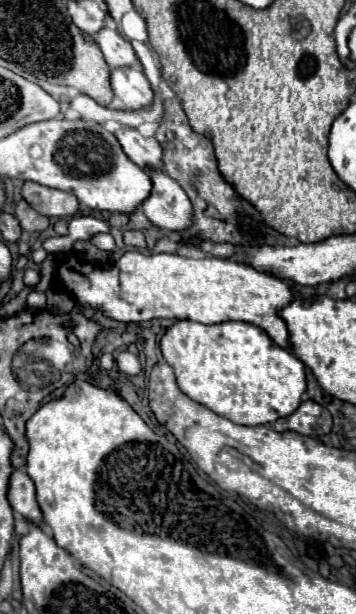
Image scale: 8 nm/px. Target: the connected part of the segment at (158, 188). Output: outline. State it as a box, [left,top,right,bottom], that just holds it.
[142,170,192,232]

